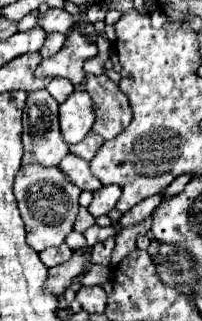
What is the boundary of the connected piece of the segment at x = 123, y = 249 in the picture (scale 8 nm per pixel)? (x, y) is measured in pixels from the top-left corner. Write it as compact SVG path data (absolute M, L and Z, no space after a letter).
M146 219L146 223L142 223L142 225L128 227L128 229L120 231L120 233L116 235L116 249L112 251L110 265L116 267L122 259L126 259L126 257L136 249L136 237L138 237L138 235L146 235L148 229L150 229L150 219Z

